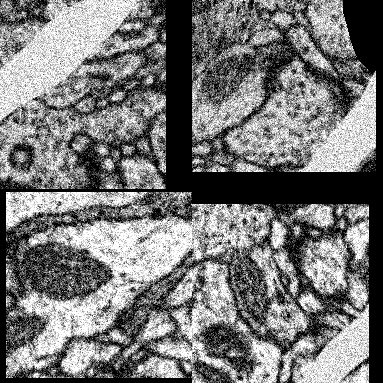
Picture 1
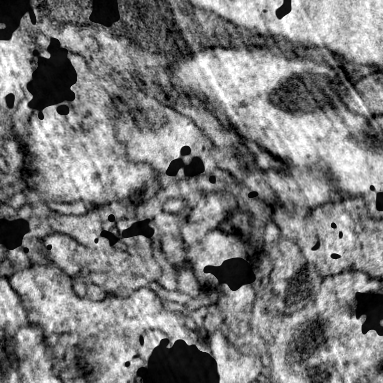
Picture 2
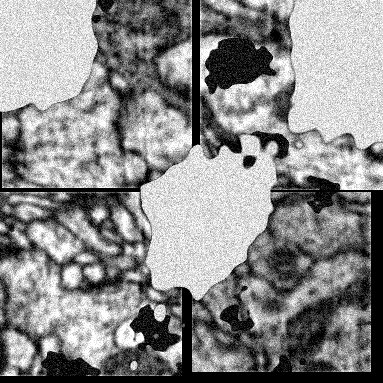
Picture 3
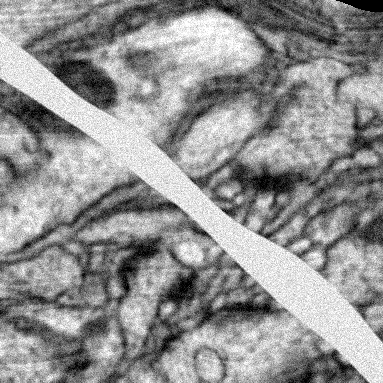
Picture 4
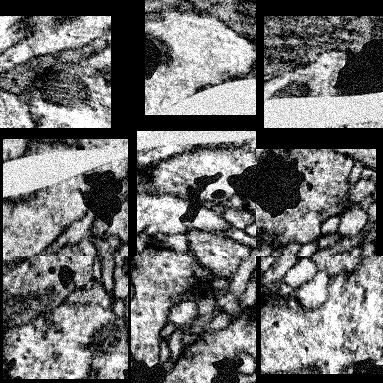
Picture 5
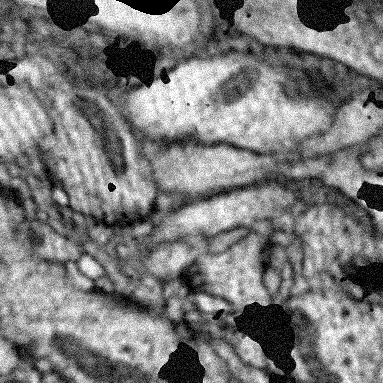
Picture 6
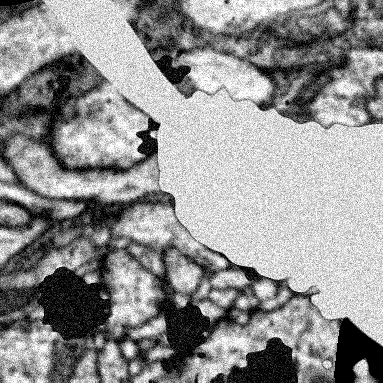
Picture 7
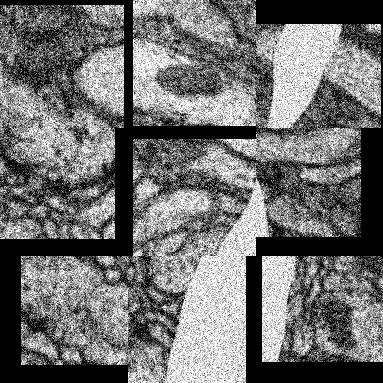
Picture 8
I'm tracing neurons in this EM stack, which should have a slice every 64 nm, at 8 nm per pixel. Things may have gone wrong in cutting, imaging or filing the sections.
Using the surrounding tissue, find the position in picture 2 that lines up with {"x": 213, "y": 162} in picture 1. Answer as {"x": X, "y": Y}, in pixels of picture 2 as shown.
{"x": 153, "y": 197}

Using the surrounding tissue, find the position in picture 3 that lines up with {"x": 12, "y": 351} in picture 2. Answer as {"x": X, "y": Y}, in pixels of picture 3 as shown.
{"x": 2, "y": 356}

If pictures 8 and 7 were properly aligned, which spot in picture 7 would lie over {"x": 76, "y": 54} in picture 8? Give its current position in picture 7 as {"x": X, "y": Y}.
{"x": 271, "y": 65}

